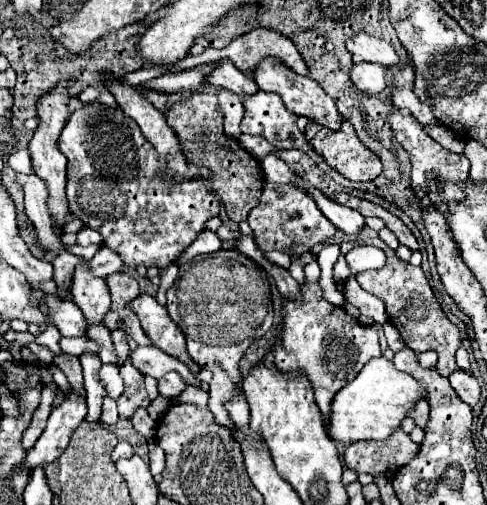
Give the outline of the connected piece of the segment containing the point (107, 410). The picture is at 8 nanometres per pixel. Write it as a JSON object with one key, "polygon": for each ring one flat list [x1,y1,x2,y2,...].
{"polygon":[[104,397,104,405,102,405,102,423,106,425,114,425,118,421,118,409,116,409,116,401,112,397]]}

